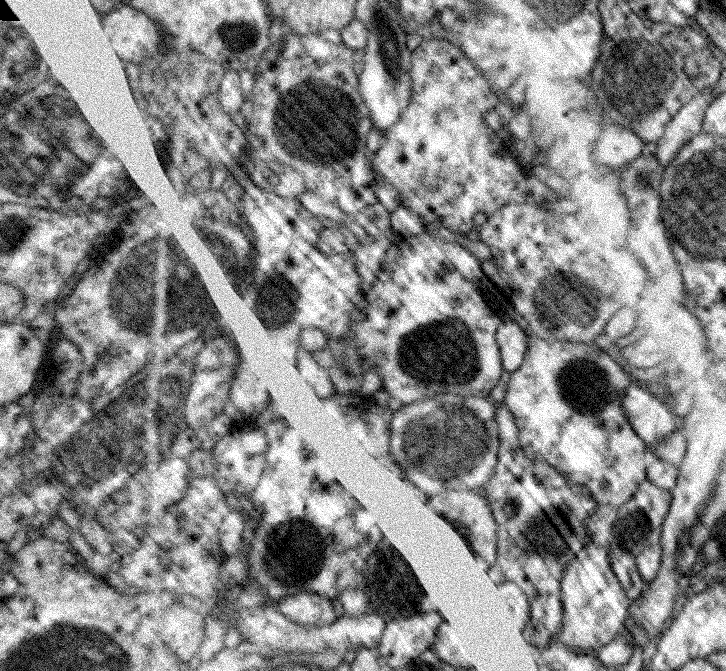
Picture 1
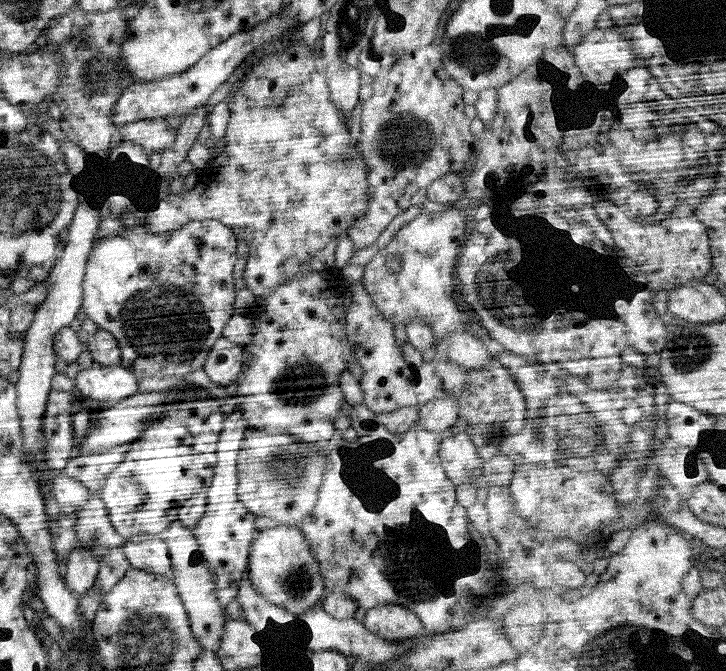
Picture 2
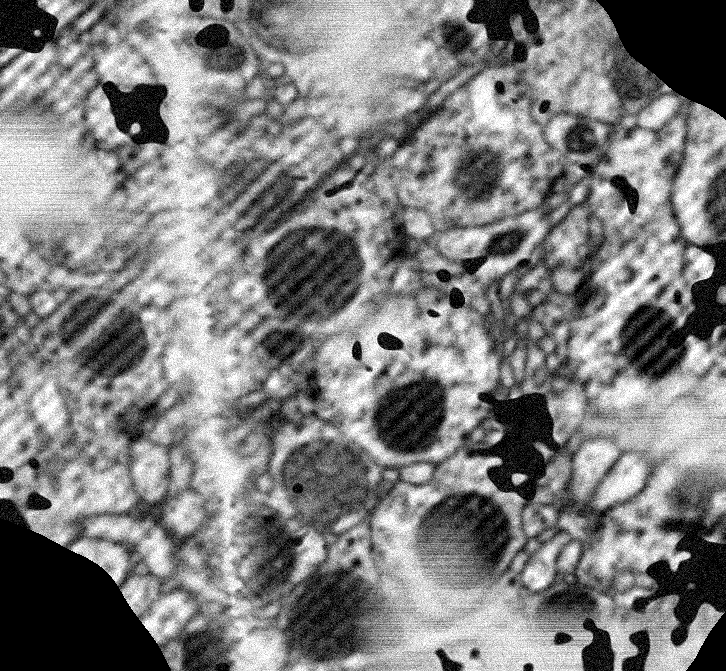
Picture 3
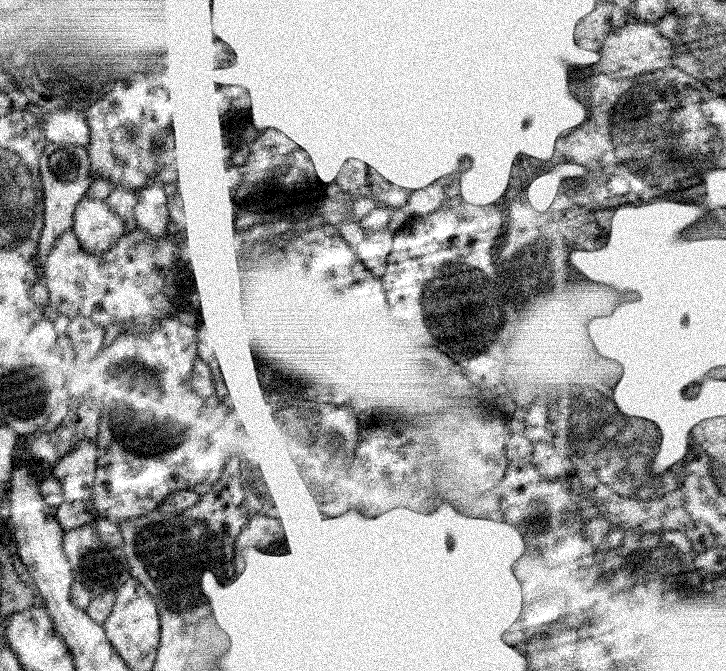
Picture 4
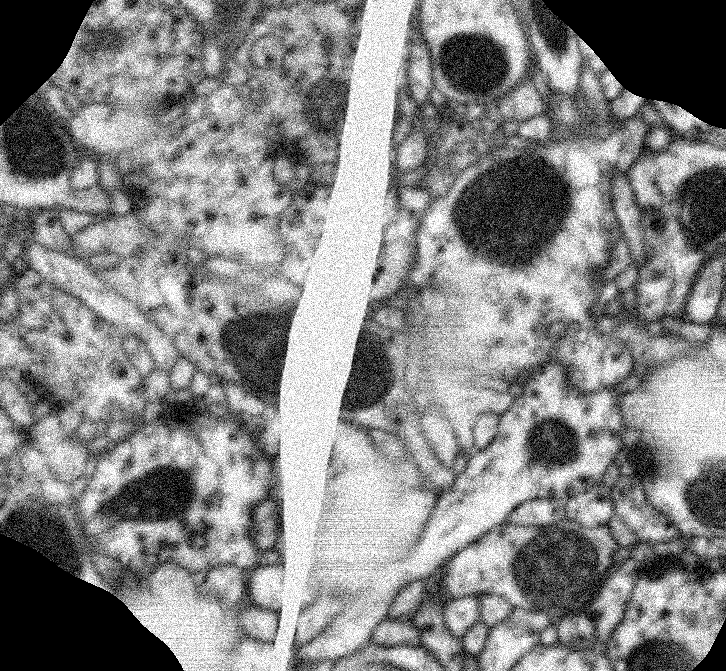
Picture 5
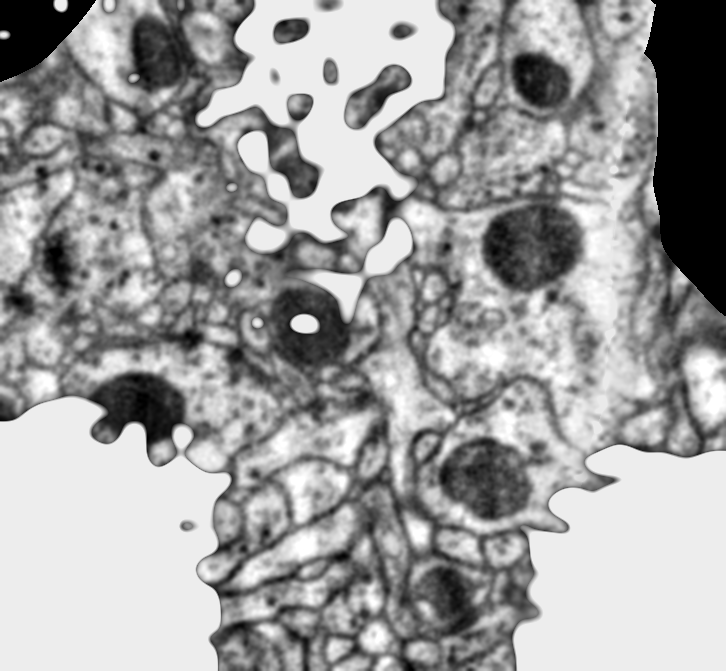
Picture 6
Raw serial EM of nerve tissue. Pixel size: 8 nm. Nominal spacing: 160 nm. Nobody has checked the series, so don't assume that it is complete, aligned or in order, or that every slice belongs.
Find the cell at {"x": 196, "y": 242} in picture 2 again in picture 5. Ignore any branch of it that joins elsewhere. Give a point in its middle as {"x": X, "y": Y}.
{"x": 553, "y": 441}

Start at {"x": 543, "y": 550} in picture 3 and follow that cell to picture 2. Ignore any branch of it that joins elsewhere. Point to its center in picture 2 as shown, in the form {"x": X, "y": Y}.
{"x": 105, "y": 386}

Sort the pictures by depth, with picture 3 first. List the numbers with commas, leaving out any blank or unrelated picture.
3, 4, 1, 2, 6, 5

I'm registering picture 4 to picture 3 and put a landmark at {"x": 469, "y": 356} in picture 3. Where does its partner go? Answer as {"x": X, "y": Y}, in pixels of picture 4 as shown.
{"x": 290, "y": 259}

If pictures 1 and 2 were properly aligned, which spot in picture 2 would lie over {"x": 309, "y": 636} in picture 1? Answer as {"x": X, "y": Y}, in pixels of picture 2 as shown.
{"x": 398, "y": 640}

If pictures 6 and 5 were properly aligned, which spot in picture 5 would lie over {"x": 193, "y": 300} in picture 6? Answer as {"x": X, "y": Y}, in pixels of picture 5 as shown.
{"x": 172, "y": 372}

